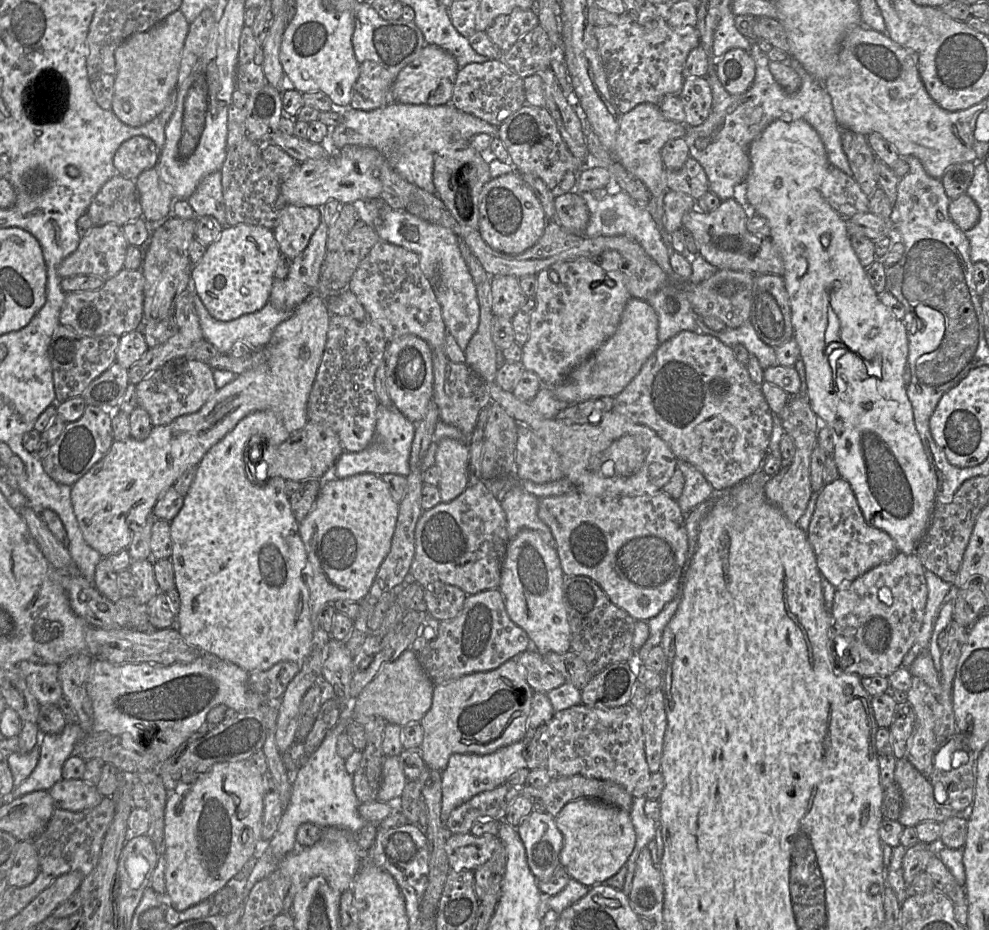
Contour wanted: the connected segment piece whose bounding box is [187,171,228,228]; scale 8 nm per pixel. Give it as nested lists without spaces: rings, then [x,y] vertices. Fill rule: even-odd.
[[[215,171],[205,176],[187,201],[194,209],[197,217],[213,216],[223,228],[228,227],[221,171]]]

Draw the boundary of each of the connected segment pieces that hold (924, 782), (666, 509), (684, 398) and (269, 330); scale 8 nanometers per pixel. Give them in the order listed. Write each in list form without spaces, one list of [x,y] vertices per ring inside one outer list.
[[[906,757],[896,760],[894,777],[902,797],[898,821],[903,827],[916,827],[922,822],[942,823],[959,814],[949,805],[937,802],[931,781]]]
[[[579,490],[540,499],[539,518],[550,528],[556,551],[566,576],[587,576],[606,593],[609,600],[636,621],[658,615],[681,592],[681,582],[688,555],[686,518],[680,506],[663,491],[653,495],[588,496]]]
[[[681,331],[659,344],[635,378],[614,397],[613,411],[654,430],[677,459],[690,463],[703,474],[715,493],[733,488],[761,469],[775,416],[761,385],[751,380],[747,366],[736,360],[732,348],[716,337],[691,331]]]
[[[193,290],[191,292],[199,316],[203,338],[214,345],[221,354],[226,354],[236,341],[246,342],[252,349],[265,347],[270,342],[275,328],[292,315],[292,312],[280,311],[268,302],[261,310],[254,313],[245,314],[230,321],[220,321],[210,315],[198,294]]]

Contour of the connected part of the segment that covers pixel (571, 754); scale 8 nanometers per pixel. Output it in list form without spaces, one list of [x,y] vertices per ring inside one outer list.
[[[581,703],[555,712],[546,729],[546,750],[546,770],[552,780],[581,775],[615,782],[633,798],[646,795],[651,773],[645,758],[640,711],[630,703],[615,708],[592,708]]]

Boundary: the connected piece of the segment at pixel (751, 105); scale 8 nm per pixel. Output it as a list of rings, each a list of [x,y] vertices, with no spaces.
[[[752,42],[749,54],[755,63],[755,77],[750,88],[741,95],[729,94],[721,84],[716,69],[706,75],[712,92],[712,106],[707,120],[695,127],[687,127],[684,139],[689,147],[690,157],[703,167],[709,183],[709,191],[722,201],[740,197],[742,186],[750,171],[749,147],[764,129],[776,120],[792,122],[803,120],[811,125],[820,136],[831,165],[848,176],[853,176],[846,154],[842,149],[841,133],[829,94],[822,83],[816,81],[794,58],[788,56],[786,63],[801,78],[799,90],[786,94],[769,71],[767,53],[763,53]]]

